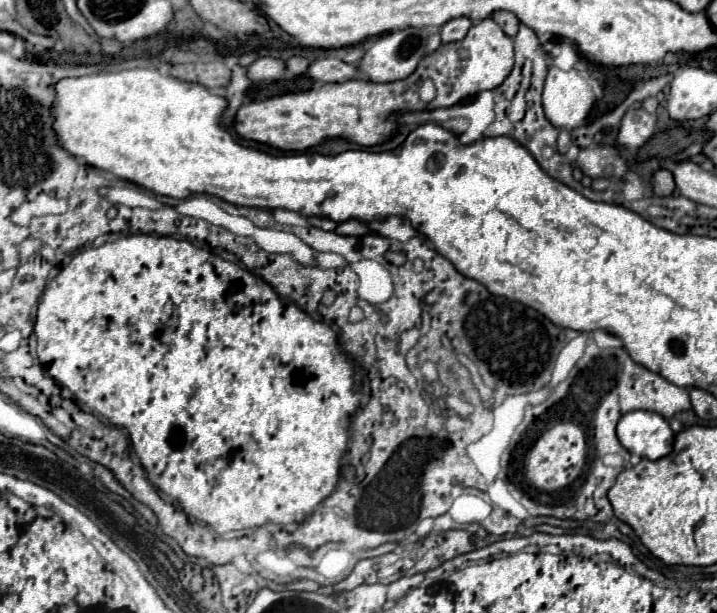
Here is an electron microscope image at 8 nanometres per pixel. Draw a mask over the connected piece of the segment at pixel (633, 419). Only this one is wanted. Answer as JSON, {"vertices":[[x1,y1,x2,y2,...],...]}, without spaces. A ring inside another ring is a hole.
{"vertices":[[633,410,619,420,617,438,631,454,639,454,641,458,649,460,659,460,671,454,675,432,661,414]]}

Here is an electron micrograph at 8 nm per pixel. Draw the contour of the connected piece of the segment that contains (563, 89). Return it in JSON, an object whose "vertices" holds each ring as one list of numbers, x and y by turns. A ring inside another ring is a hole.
{"vertices":[[549,66,543,90,543,110,553,126,563,126,567,130,581,126,593,102,593,90,587,78,579,76,575,70,565,72]]}

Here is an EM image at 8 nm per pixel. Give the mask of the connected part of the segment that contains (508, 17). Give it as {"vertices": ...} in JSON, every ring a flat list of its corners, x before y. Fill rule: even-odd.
{"vertices":[[495,12,493,16,491,16,501,28,503,28,503,32,507,34,507,36,515,36,515,30,519,30,519,18,515,16,515,14,511,14,511,12]]}

